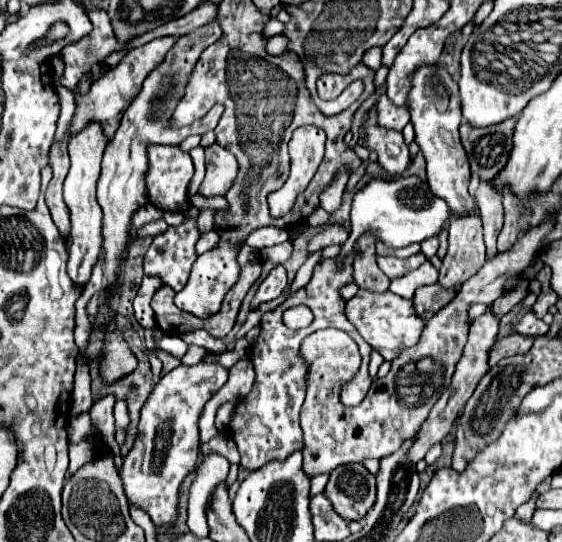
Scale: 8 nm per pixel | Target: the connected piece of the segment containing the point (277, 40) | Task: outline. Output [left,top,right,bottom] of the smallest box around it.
[267,33,289,55]

